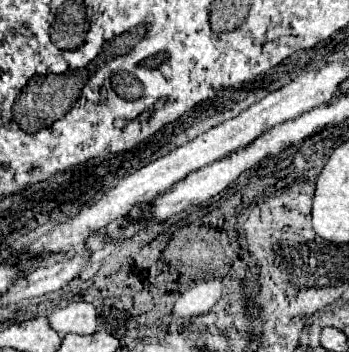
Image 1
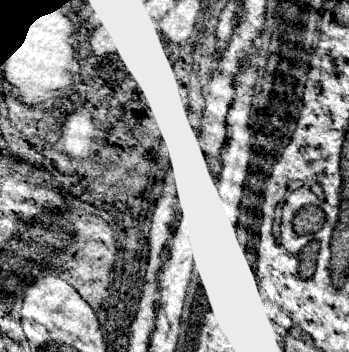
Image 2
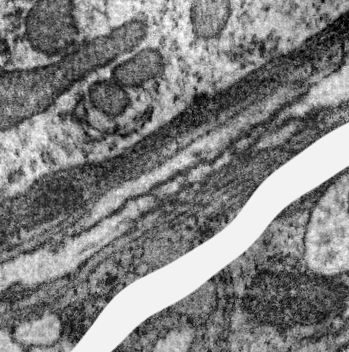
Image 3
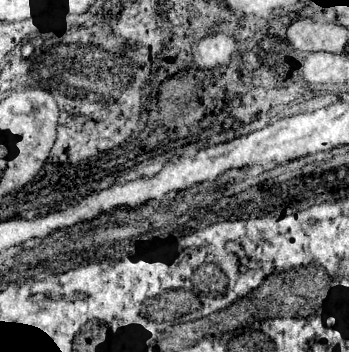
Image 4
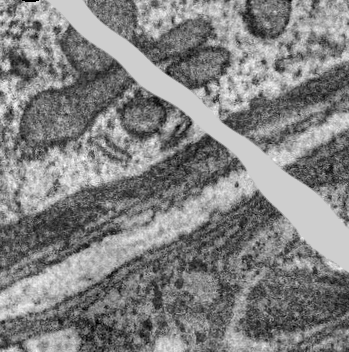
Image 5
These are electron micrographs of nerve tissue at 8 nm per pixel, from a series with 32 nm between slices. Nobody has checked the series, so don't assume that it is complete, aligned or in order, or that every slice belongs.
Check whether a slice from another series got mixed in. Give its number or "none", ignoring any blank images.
none

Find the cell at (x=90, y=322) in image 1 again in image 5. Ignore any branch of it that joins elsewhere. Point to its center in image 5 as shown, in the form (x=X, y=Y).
(x=62, y=344)

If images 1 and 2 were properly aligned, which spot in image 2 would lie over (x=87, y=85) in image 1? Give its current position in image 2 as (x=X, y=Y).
(x=342, y=187)

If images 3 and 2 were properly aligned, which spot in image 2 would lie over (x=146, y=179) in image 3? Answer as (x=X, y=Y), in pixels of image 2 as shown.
(x=231, y=195)

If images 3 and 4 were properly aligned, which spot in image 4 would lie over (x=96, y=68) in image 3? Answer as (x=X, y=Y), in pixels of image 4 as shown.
(x=219, y=310)

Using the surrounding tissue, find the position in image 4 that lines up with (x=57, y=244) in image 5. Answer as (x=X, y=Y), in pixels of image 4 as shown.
(x=311, y=168)

